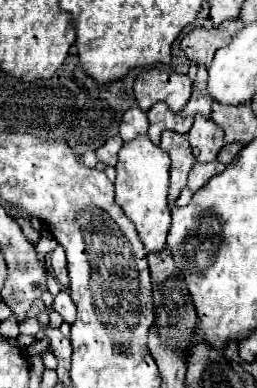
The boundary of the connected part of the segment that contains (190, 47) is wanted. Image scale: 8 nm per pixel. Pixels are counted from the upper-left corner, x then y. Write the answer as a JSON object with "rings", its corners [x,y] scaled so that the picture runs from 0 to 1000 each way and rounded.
{"rings":[[[887,52],[872,57],[864,67],[833,67],[833,72],[755,72],[747,82],[732,82],[716,98],[708,98],[708,129],[724,134],[724,144],[763,160],[763,165],[794,165],[794,170],[817,170],[825,149],[833,149],[833,134],[872,119],[911,82],[911,62],[918,52]]]}

